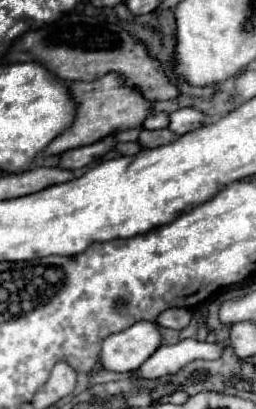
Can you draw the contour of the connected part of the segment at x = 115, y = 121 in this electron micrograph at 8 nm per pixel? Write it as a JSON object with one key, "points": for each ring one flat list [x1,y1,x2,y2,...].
{"points":[[108,73,98,81,74,81,70,85,72,91,72,99,78,105,78,113,74,119,74,125,70,129,66,129,64,133,60,133,48,147,46,147,46,155,60,155,68,149,76,149,76,147,84,147,84,145,92,145,96,141,102,141,108,135,114,135,118,131,126,131,126,129,134,129,134,127,142,127,144,119,150,117,152,111,152,101,148,101,136,87,128,87,124,83,124,77,118,73]]}

